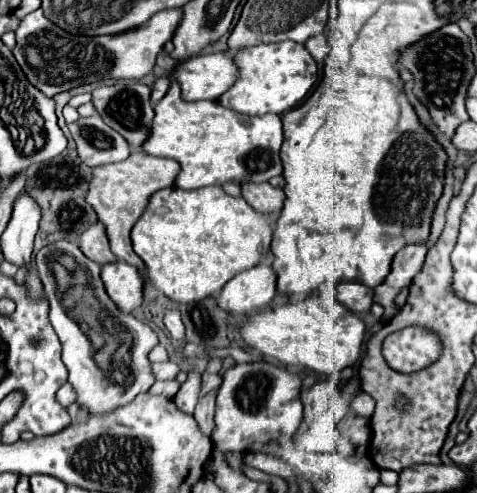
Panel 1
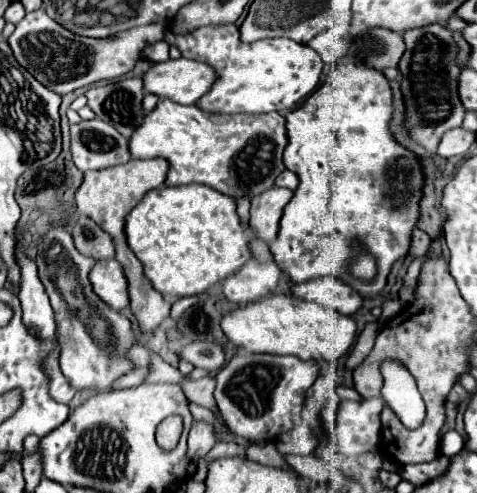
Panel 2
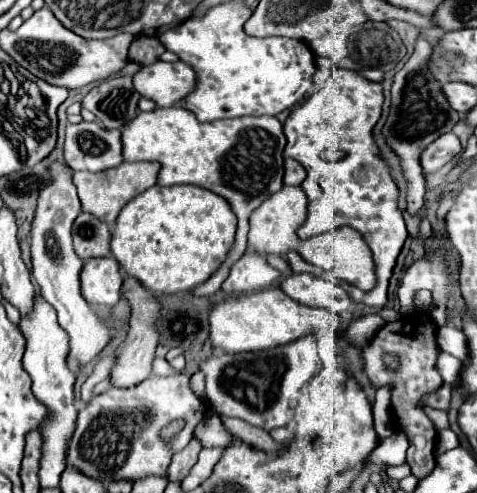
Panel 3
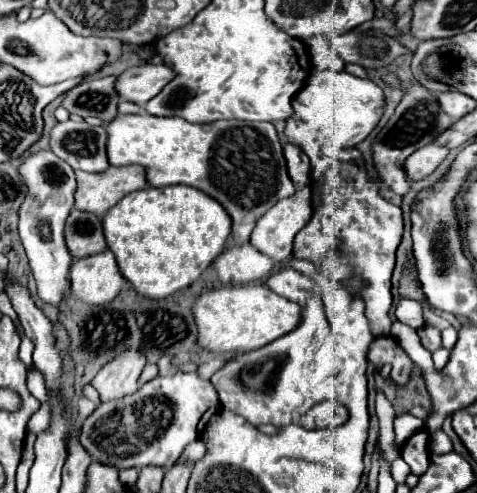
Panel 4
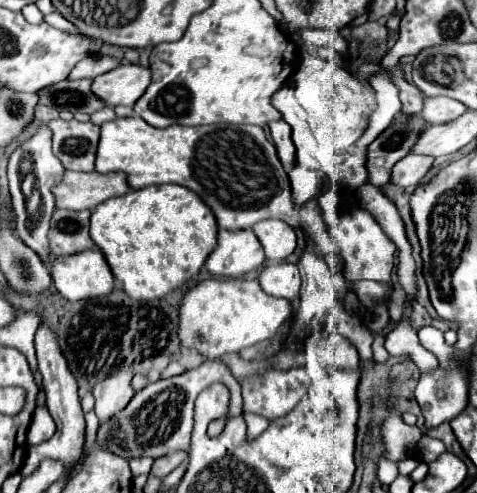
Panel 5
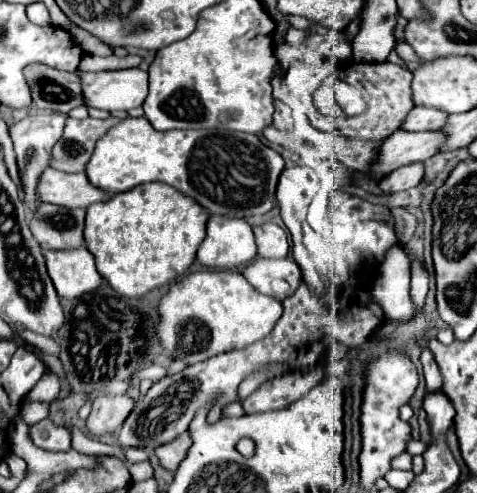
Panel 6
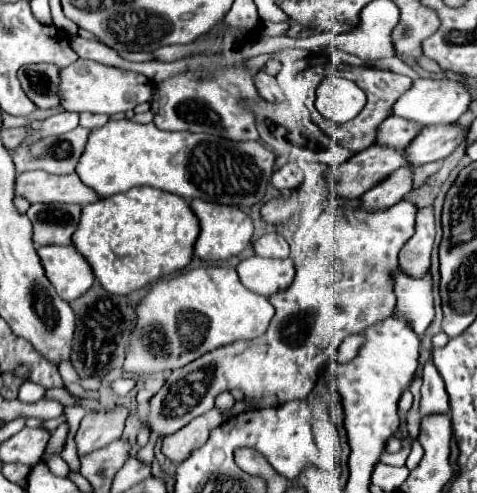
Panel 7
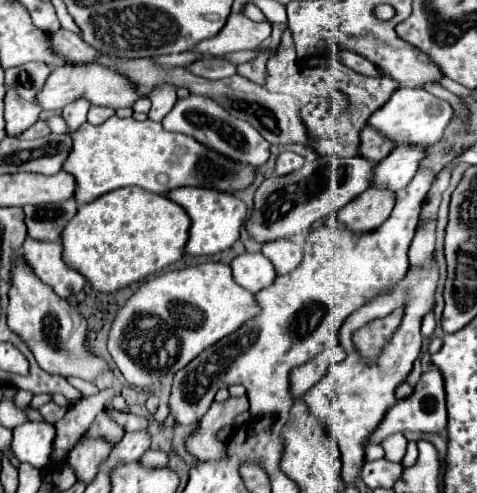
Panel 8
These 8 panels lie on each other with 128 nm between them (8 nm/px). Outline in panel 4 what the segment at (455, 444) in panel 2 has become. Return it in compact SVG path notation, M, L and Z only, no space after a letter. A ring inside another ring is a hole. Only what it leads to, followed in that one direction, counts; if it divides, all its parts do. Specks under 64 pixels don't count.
M436 430L430 436L430 448L432 448L434 454L446 454L446 452L452 450L452 440L442 430Z

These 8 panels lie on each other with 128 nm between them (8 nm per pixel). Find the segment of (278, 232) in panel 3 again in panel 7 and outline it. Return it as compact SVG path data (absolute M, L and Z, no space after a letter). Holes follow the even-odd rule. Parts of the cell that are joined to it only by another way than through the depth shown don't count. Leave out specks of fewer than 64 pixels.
M268 232L260 236L254 244L254 250L258 256L264 256L264 258L288 258L290 254L286 238L278 232Z

